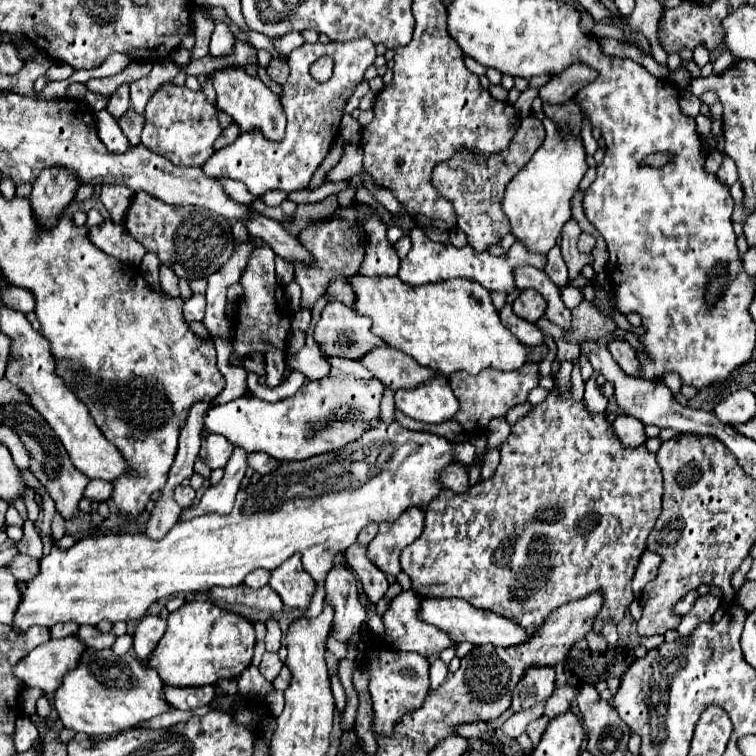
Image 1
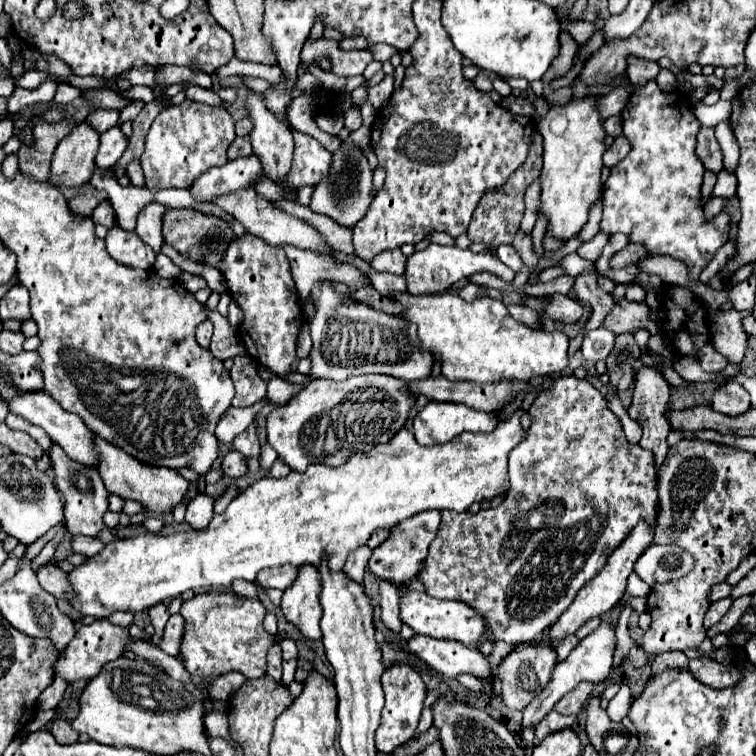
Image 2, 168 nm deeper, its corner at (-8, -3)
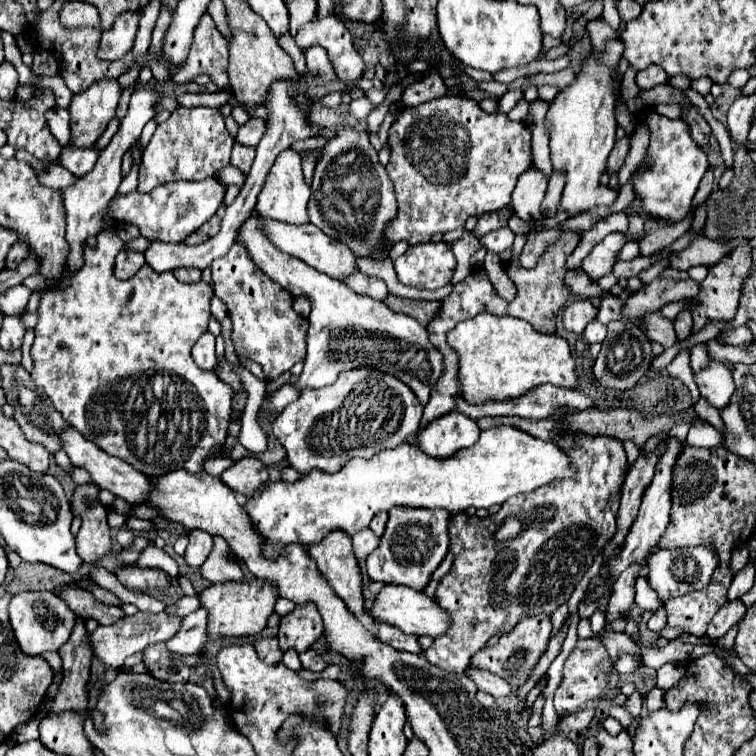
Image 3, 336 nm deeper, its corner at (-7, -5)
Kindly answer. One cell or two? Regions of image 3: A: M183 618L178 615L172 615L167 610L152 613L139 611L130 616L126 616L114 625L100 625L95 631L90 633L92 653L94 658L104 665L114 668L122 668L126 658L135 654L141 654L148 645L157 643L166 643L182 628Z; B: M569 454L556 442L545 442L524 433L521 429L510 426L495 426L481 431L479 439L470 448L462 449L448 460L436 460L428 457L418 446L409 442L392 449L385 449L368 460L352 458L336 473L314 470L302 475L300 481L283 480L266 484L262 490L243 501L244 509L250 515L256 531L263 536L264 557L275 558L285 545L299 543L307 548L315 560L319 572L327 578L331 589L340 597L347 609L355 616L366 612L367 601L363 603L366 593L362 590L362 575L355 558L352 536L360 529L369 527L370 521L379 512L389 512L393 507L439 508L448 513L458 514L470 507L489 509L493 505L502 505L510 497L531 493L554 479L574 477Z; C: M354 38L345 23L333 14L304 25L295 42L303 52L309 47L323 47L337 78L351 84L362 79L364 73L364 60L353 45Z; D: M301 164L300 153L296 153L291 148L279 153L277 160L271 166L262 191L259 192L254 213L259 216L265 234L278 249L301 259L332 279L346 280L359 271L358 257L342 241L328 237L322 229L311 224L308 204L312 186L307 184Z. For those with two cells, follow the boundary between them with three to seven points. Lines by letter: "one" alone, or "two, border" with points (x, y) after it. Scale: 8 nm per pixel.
A: one
B: two, border (351, 536), (344, 530), (335, 529), (331, 530), (319, 542), (313, 542), (306, 547)
C: one
D: two, border (259, 216), (291, 224), (309, 222)

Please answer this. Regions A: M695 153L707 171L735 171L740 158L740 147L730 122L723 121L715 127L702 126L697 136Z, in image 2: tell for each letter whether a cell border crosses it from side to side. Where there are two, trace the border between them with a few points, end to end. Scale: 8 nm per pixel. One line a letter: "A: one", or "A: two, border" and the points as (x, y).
A: two, border (713, 127), (715, 139), (721, 149), (724, 168)

